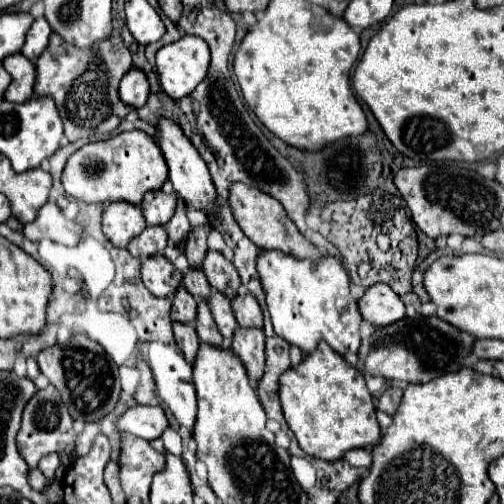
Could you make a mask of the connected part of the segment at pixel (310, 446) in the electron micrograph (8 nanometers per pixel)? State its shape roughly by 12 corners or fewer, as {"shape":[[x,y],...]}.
{"shape":[[320,341],[282,375],[300,449],[334,463],[382,437],[364,375]]}

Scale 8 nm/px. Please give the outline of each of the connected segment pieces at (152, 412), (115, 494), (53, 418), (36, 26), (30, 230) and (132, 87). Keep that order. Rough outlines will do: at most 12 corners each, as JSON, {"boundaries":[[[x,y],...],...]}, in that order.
{"boundaries":[[[136,405],[118,417],[118,431],[154,441],[170,423],[160,405]],[[110,461],[104,469],[104,481],[114,503],[126,503],[118,479],[118,463]],[[50,385],[26,405],[16,443],[30,469],[74,445],[76,431]],[[44,17],[32,23],[22,53],[36,61],[48,47],[52,29]],[[46,203],[36,221],[24,225],[30,241],[52,239],[74,247],[84,227]],[[140,69],[122,77],[120,99],[132,109],[148,101],[148,79]]]}

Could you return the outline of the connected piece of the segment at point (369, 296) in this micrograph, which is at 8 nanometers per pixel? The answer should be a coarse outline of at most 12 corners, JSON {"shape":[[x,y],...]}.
{"shape":[[386,283],[358,299],[364,321],[374,327],[406,315],[404,303]]}

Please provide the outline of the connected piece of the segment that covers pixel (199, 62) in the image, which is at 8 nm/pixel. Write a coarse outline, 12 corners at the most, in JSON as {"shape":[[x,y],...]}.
{"shape":[[182,35],[156,53],[162,89],[174,101],[208,71],[210,49]]}

